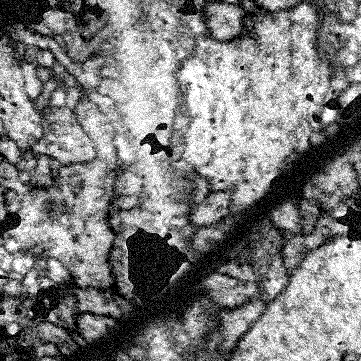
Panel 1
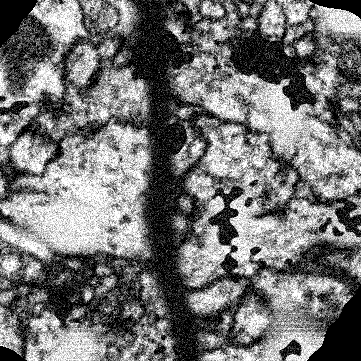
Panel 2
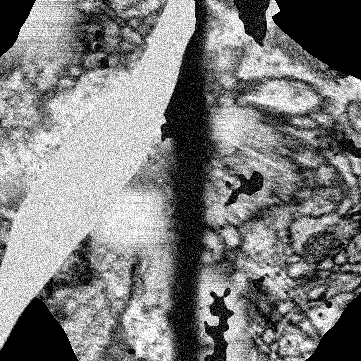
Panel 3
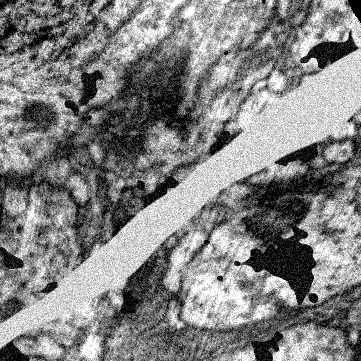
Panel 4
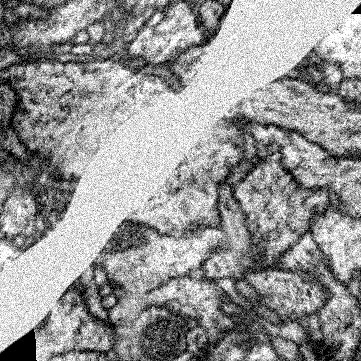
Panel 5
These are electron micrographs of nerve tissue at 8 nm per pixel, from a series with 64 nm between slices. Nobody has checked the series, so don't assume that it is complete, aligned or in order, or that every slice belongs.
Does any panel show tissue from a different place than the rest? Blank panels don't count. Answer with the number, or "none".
4

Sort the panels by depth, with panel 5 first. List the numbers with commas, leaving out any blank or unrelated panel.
5, 3, 2, 1

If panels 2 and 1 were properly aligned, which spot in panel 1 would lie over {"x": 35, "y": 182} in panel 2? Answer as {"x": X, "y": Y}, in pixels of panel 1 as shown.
{"x": 264, "y": 36}

